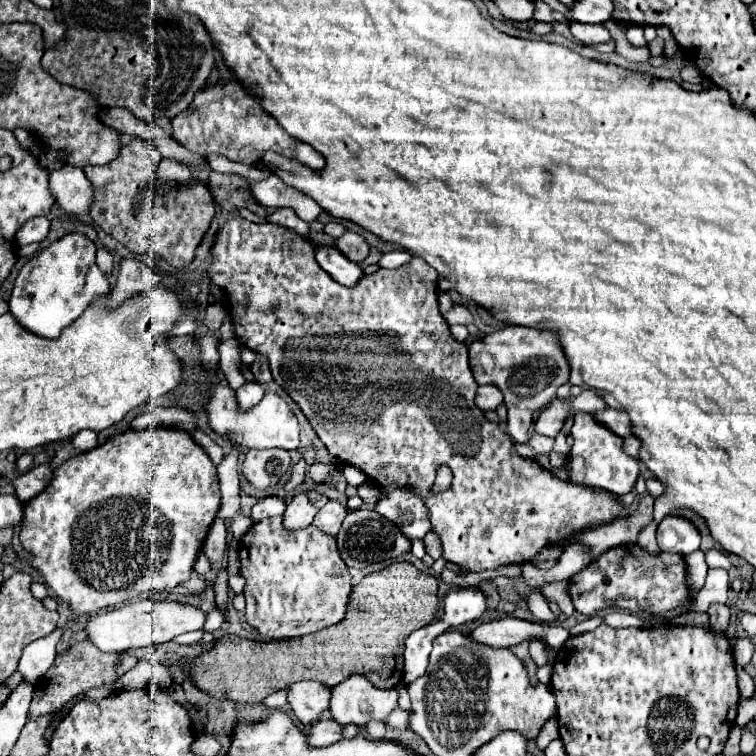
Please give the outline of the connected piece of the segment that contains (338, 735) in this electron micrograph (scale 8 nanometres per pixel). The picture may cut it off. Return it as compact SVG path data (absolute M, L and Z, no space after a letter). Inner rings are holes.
M320 719L310 727L306 739L310 747L326 747L342 739L342 727L336 727L332 719Z

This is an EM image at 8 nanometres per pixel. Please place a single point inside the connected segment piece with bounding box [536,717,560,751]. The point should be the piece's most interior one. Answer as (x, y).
(549, 732)

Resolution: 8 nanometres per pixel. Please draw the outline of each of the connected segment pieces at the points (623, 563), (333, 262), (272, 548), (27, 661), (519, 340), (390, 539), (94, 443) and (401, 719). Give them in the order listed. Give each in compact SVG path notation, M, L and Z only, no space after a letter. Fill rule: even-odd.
M638 545L616 547L616 551L606 551L600 555L596 563L590 563L580 573L570 577L568 593L572 597L574 609L588 617L608 607L620 607L632 613L644 611L664 615L666 611L672 611L690 599L684 557L672 553L650 555Z
M316 247L316 261L332 279L346 287L354 287L364 275L358 263L344 259L344 255L340 255L340 251L332 251L332 247Z
M268 517L250 527L240 541L240 575L246 579L246 621L264 639L288 639L316 633L344 619L348 597L352 593L352 577L342 561L336 539L324 535L314 525L298 531L288 531L282 525L282 517Z
M54 631L52 635L36 639L24 649L18 671L26 683L36 683L36 679L40 679L50 669L56 659L56 643L60 641L62 633L64 631Z
M506 325L494 333L476 339L468 347L470 369L478 385L496 385L508 407L506 431L516 443L528 443L530 427L534 423L536 411L546 407L548 401L556 397L556 389L568 381L568 365L564 353L560 353L560 343L556 333L536 331L530 327Z
M356 509L348 513L342 527L344 527L344 551L348 551L348 555L356 555L356 563L380 563L386 559L396 559L410 551L410 541L402 535L402 531L374 509Z
M80 431L74 435L72 439L72 445L76 451L84 453L84 451L90 451L94 447L98 447L98 435L94 431Z
M400 707L394 709L387 717L387 725L392 728L406 729L409 726L409 713Z

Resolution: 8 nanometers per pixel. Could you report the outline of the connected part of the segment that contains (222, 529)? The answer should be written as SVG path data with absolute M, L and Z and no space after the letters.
M214 519L214 523L210 525L202 551L212 565L218 567L222 563L224 553L226 553L226 525L222 519Z

